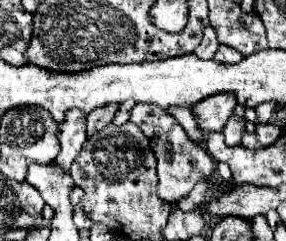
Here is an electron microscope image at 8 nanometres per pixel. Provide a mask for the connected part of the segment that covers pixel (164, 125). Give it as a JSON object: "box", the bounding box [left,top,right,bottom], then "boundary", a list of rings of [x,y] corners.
{"box":[130,103,214,203],"boundary":[[[136,103],[130,111],[130,123],[138,125],[138,129],[150,139],[150,147],[158,159],[158,195],[166,203],[176,203],[182,195],[190,193],[190,189],[204,179],[210,179],[214,173],[212,157],[196,143],[188,139],[180,123],[166,111],[158,111],[158,107],[146,107],[146,103]]]}

